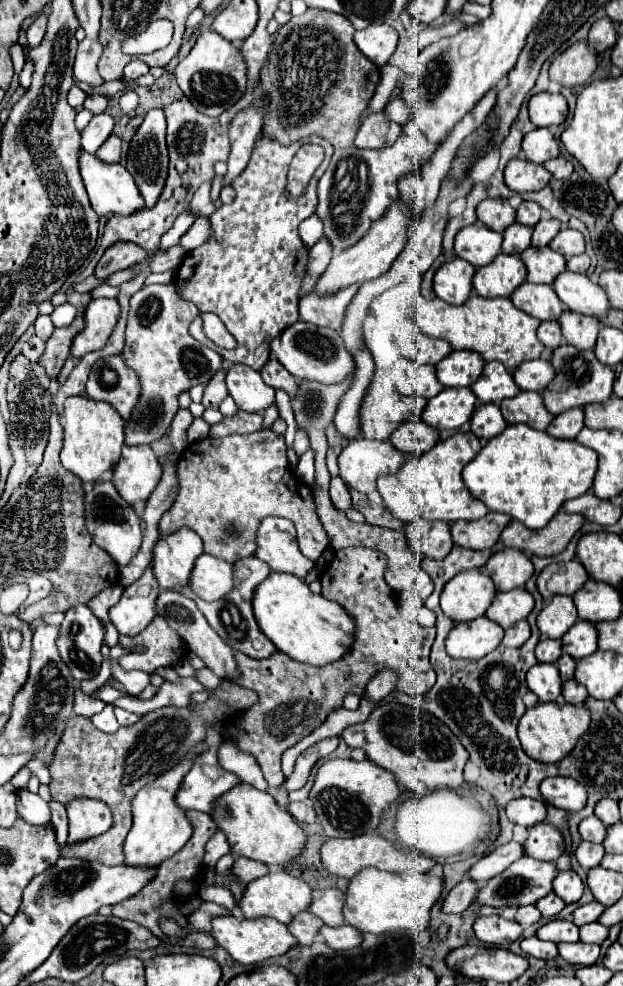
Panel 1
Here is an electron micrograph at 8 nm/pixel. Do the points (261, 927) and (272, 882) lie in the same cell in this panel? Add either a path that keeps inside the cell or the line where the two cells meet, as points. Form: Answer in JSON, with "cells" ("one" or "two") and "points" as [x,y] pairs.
{"cells":"two","points":[[239,914],[242,918],[245,919],[256,919],[257,917],[265,916],[277,919],[278,922],[287,924]]}

